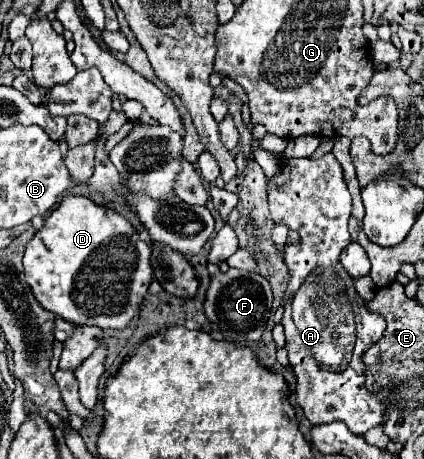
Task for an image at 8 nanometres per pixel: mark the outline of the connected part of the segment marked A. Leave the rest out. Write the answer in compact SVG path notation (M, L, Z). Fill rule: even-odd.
M324 154L322 158L288 158L280 164L280 170L268 178L268 204L270 216L276 224L288 226L288 230L296 230L300 234L300 244L290 244L284 250L284 260L290 268L290 284L284 294L284 330L286 330L286 346L288 346L288 360L292 370L298 378L296 400L304 410L304 416L310 424L326 424L334 420L342 420L348 428L356 434L364 434L366 430L384 424L384 404L370 396L364 386L364 364L362 352L370 348L380 334L384 334L384 318L376 312L368 312L364 308L364 300L356 294L352 278L342 270L338 264L338 254L342 252L344 244L350 242L348 234L348 218L352 210L352 198L346 188L346 180L342 174L342 166L332 154ZM300 288L310 288L304 308L294 308L294 298L300 294Z

